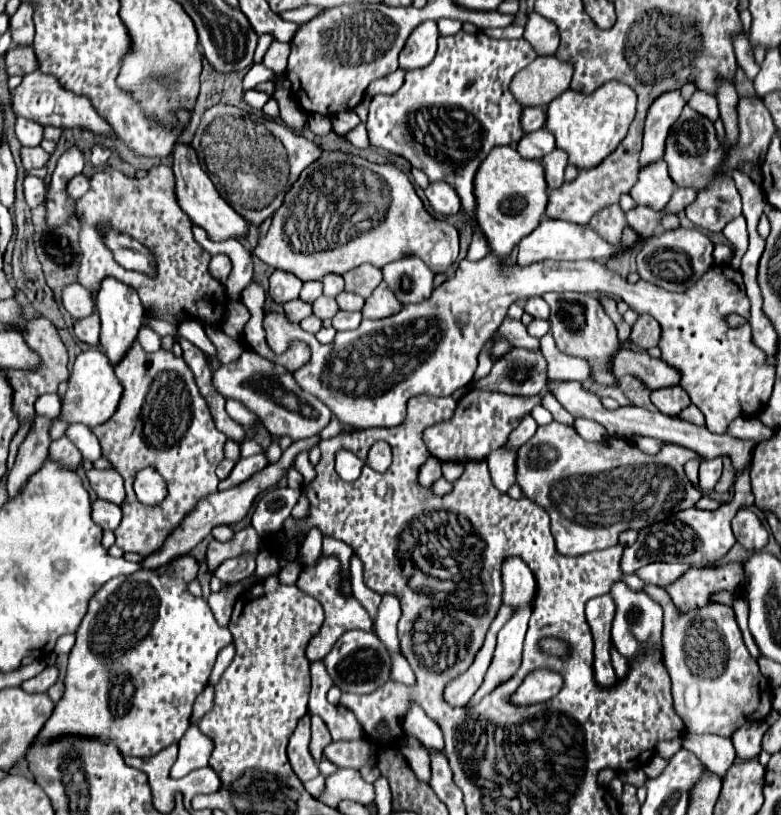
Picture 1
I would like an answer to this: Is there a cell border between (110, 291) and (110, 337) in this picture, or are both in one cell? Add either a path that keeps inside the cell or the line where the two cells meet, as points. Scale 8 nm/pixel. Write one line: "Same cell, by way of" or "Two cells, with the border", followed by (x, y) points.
Same cell, by way of (107, 314)

